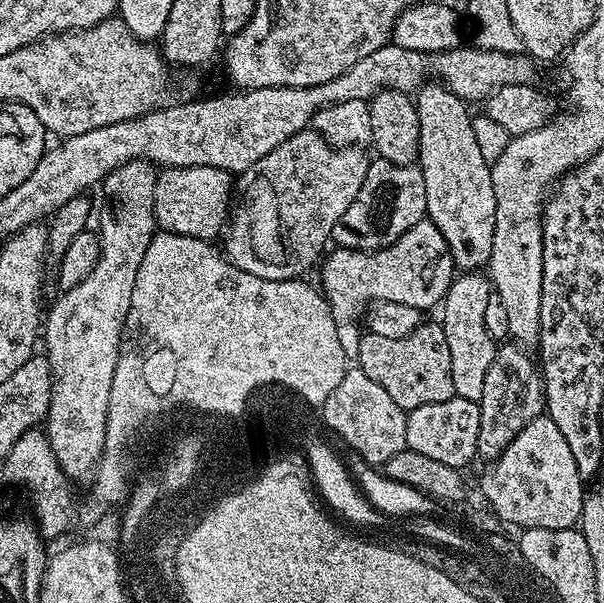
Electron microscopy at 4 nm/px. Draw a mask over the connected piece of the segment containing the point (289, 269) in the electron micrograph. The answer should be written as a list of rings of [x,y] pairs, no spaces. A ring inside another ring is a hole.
[[[313,130],[298,132],[274,150],[260,158],[251,168],[241,173],[236,180],[236,188],[250,205],[246,212],[250,215],[249,244],[258,244],[258,256],[266,268],[258,268],[265,280],[292,280],[305,277],[310,267],[317,265],[327,251],[326,243],[331,243],[334,229],[338,227],[344,210],[352,206],[352,198],[360,194],[360,186],[370,165],[365,151],[353,148],[332,148],[320,133]]]

